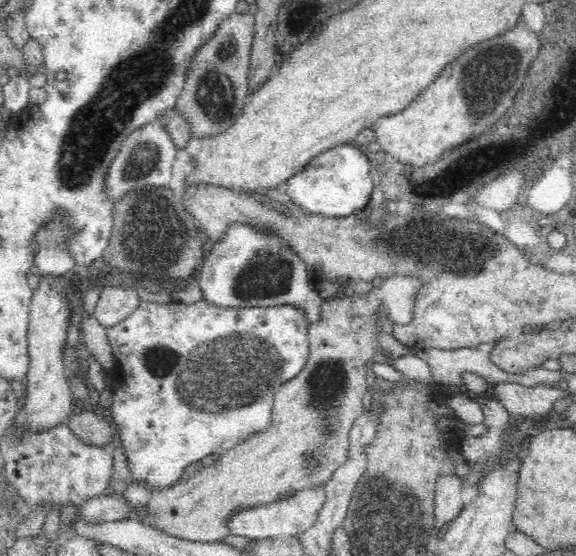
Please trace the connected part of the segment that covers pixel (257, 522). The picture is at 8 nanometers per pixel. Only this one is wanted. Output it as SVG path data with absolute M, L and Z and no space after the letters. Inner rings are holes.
M325 484L310 486L310 488L298 490L286 500L278 500L268 504L260 504L254 508L242 508L234 512L228 520L230 534L246 536L252 540L264 538L276 538L282 535L293 536L295 539L312 528L316 522L325 501Z

